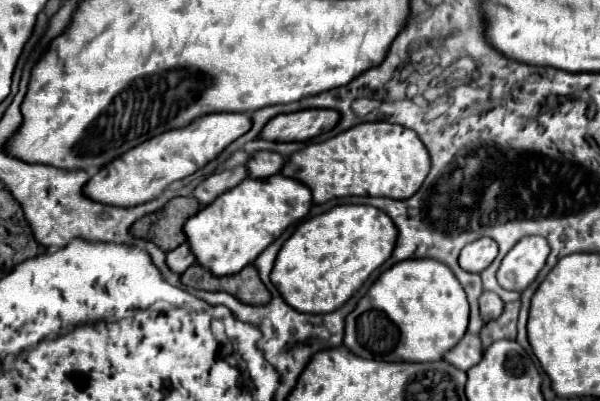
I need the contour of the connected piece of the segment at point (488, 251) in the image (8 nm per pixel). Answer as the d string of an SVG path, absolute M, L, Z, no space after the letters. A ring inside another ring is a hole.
M479 238L461 250L459 266L465 272L479 274L495 260L495 256L497 256L497 242L493 242L491 238Z

